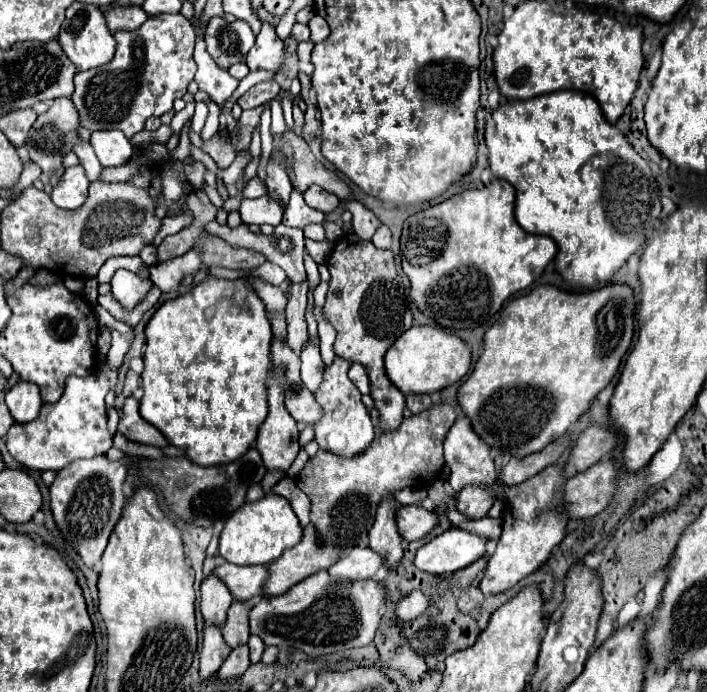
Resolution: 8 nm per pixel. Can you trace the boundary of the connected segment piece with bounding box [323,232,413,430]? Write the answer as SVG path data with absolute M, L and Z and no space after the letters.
M353 232L341 236L327 262L331 282L327 302L323 306L325 320L337 330L335 354L367 368L371 396L381 412L383 430L395 430L403 420L405 408L405 396L387 378L383 358L391 344L413 326L413 310L407 298L409 278L397 266L399 264L391 250L379 250L373 246L373 242L361 240Z

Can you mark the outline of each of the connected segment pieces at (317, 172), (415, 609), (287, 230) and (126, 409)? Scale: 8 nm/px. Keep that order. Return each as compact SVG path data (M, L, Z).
M287 132L285 136L275 138L275 150L281 150L283 140L287 140L293 148L293 186L301 192L305 192L309 186L317 184L323 190L335 194L339 200L353 198L351 188L331 170L327 170L309 150L307 142L297 138L293 132Z
M413 590L409 596L405 596L403 600L399 600L399 604L397 604L397 616L401 620L413 620L427 606L429 606L429 594L421 592L421 590Z
M209 222L205 226L205 232L223 238L231 246L239 246L239 248L249 248L249 250L261 252L269 262L281 266L287 272L287 278L291 282L303 282L305 280L305 266L303 266L303 230L299 230L299 228L291 228L291 226L279 224L279 226L275 226L273 234L267 236L267 234L253 234L245 224L241 224L239 228L229 228L229 226L221 226L217 222Z
M133 396L125 400L125 406L123 406L119 416L121 416L119 418L119 430L129 440L139 442L139 444L151 444L157 448L169 446L167 438L139 414L139 402Z

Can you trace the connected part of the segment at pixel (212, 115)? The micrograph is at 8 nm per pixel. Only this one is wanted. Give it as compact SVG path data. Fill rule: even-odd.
M208 101L206 102L206 104L209 108L209 112L205 122L205 126L201 132L201 138L203 140L209 140L219 131L219 107L213 101Z

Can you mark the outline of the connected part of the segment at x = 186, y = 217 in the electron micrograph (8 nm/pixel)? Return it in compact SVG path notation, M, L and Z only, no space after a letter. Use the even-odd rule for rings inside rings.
M185 212L185 214L179 214L179 216L165 216L163 224L161 224L161 230L157 232L157 236L153 240L153 246L159 246L167 236L181 232L181 228L189 226L189 222L193 222L191 212Z

